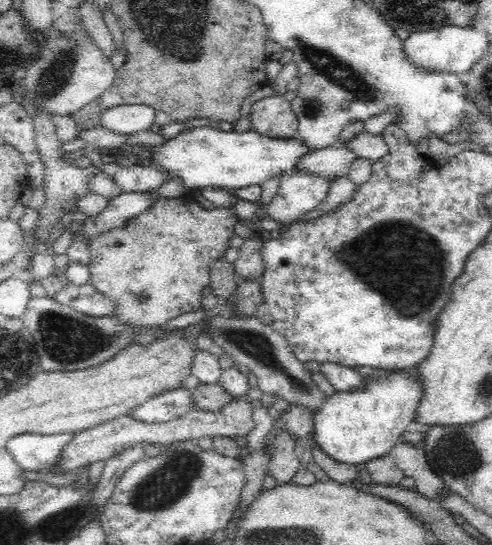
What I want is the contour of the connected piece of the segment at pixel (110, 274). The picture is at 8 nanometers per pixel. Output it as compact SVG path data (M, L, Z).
M181 197L159 198L151 208L122 227L103 232L89 240L88 282L97 292L113 301L115 312L112 317L117 322L130 324L132 328L163 326L172 318L201 309L203 288L210 281L210 264L225 255L237 222L232 208L205 210L202 203L193 200L185 202L185 198Z

